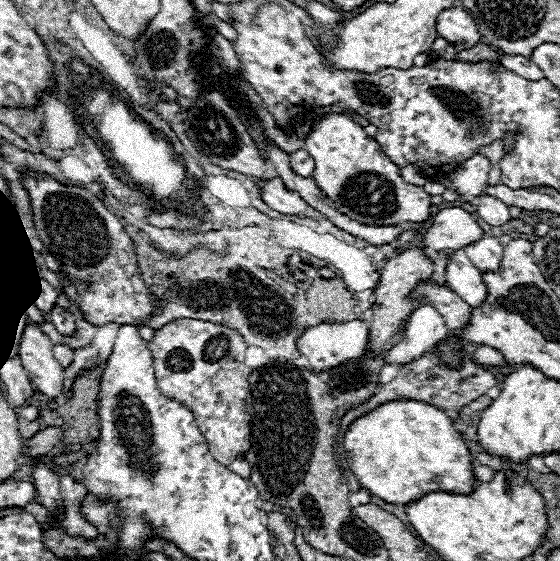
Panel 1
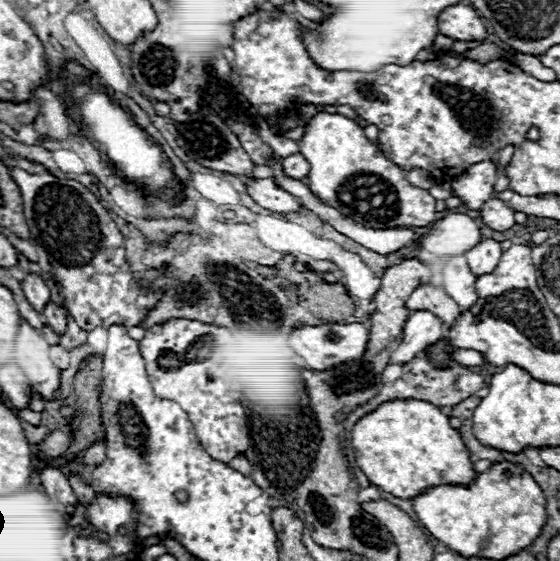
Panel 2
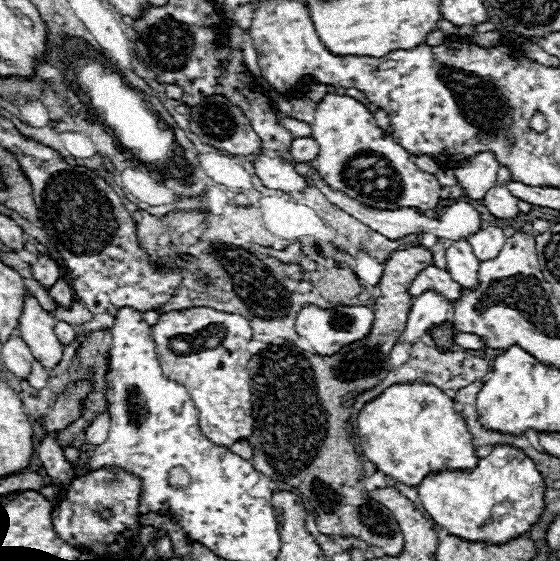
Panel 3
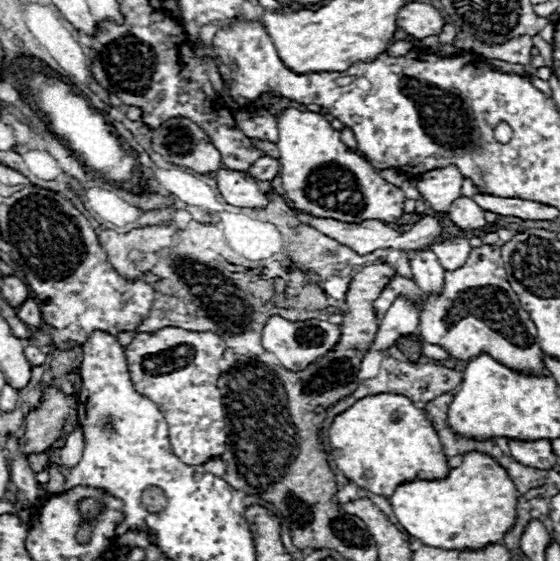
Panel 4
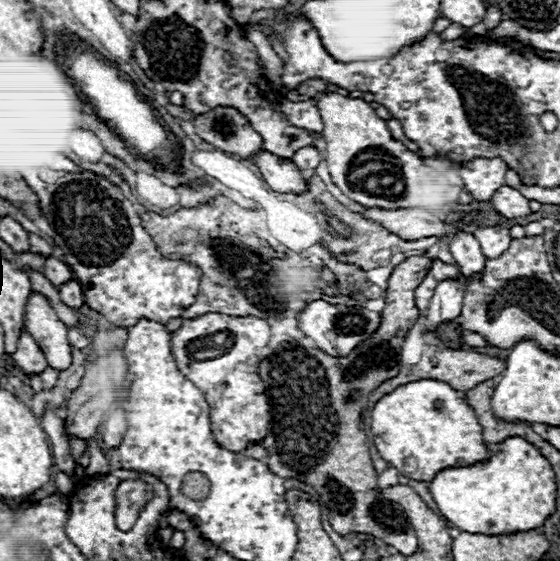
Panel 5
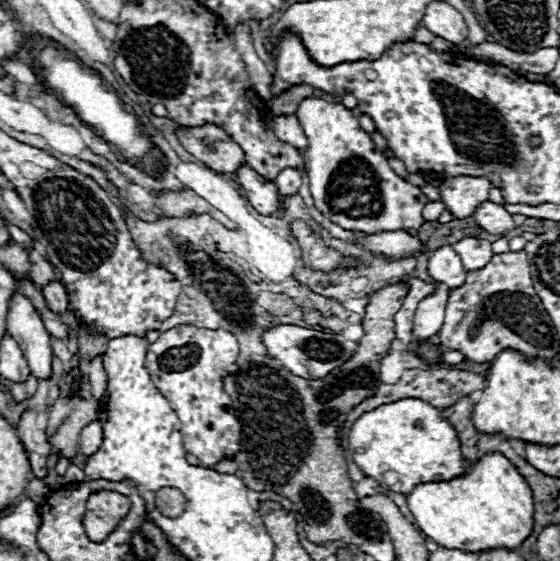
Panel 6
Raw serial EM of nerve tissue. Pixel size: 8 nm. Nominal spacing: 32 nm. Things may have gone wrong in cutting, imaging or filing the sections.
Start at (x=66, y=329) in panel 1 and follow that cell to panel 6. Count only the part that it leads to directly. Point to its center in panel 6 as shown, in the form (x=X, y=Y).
(x=55, y=297)

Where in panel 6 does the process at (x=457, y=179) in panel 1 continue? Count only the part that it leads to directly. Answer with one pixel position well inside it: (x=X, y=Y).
(x=461, y=195)

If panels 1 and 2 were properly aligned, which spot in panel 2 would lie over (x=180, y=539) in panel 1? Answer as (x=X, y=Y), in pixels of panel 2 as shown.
(x=185, y=539)

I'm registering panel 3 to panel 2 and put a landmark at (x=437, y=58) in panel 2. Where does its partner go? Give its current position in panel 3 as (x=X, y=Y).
(x=444, y=43)

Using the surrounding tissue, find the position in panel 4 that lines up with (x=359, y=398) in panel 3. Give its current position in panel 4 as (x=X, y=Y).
(x=331, y=413)

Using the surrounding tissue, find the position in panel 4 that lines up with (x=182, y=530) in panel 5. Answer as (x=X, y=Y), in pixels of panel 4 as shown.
(x=141, y=544)

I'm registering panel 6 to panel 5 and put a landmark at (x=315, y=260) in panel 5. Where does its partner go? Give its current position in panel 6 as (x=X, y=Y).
(x=292, y=287)

